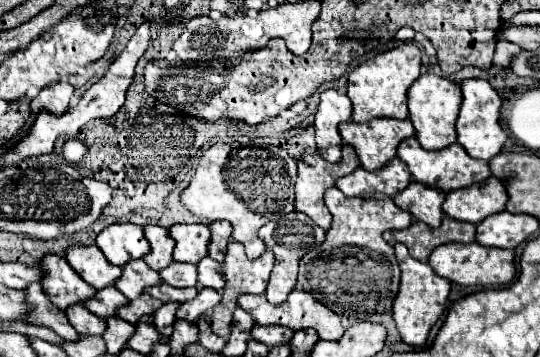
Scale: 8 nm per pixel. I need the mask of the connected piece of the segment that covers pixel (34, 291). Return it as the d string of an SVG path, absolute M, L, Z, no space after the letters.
M30 284L26 288L26 300L34 306L32 314L28 314L24 320L30 324L38 324L38 326L46 326L52 328L58 336L62 336L64 340L76 340L76 336L80 336L68 322L66 314L56 308L52 302L48 302L48 296L44 296L44 290L40 288L40 284Z

